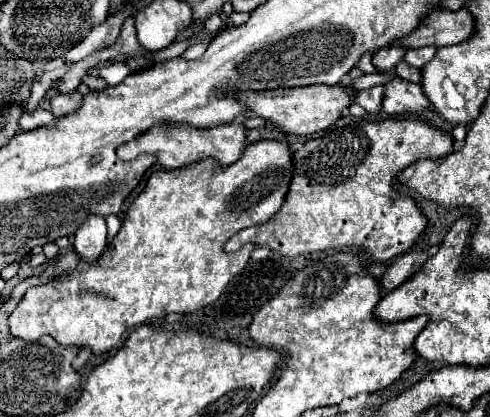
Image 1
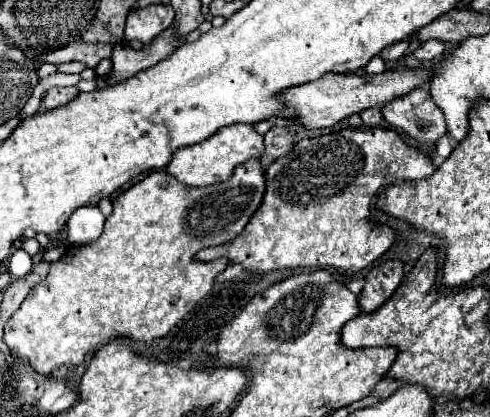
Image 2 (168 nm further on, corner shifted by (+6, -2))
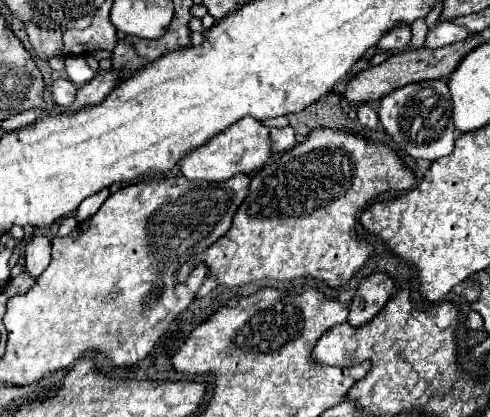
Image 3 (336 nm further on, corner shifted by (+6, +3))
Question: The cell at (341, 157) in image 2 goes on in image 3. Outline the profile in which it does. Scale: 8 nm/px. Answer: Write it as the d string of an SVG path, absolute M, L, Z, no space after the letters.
M314 130L304 142L296 144L282 156L274 156L266 168L252 176L248 196L234 214L230 230L202 252L202 264L206 264L208 274L226 288L244 286L262 278L284 282L306 276L316 278L330 288L340 288L372 252L372 248L358 248L358 236L352 234L358 212L388 190L408 190L412 186L412 172L388 146L370 144L360 136L340 130Z

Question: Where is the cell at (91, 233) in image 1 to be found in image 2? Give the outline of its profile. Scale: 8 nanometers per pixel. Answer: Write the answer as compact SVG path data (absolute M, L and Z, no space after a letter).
M98 207L76 209L74 217L68 221L68 243L70 245L88 245L102 235L104 215Z

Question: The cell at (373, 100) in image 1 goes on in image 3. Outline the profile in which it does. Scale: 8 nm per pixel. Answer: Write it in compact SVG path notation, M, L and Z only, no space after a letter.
M362 104L362 106L358 108L358 124L360 124L362 128L376 130L376 126L378 126L378 114L376 114L370 106Z

